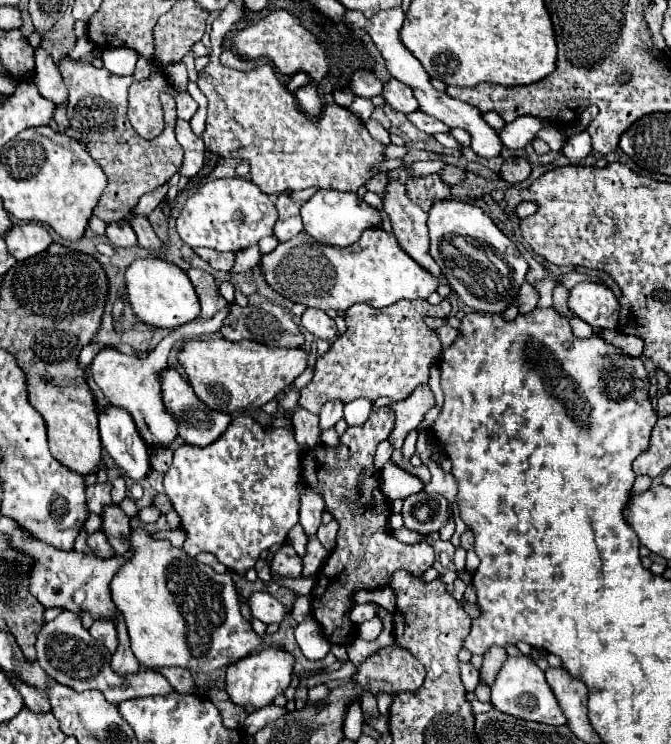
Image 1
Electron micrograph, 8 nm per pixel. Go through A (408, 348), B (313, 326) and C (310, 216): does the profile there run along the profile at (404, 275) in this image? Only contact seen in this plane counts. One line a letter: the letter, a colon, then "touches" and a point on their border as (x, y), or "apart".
A: touches (387, 305)
B: touches (316, 307)
C: touches (337, 245)

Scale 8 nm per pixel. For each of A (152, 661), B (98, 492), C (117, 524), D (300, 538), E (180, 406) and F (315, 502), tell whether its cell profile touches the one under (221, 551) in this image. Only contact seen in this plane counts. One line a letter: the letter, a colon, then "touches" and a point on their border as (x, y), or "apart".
A: touches (187, 553)
B: apart
C: apart
D: touches (290, 530)
E: touches (213, 441)
F: touches (300, 502)

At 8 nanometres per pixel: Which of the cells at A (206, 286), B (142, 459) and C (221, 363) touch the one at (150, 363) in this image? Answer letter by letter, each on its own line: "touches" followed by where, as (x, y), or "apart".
A: touches (214, 314)
B: touches (134, 422)
C: touches (195, 337)

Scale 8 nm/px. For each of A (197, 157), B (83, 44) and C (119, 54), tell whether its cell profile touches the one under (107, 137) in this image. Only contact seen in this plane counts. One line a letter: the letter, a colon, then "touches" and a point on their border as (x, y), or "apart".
A: touches (179, 144)
B: touches (71, 58)
C: touches (122, 75)

